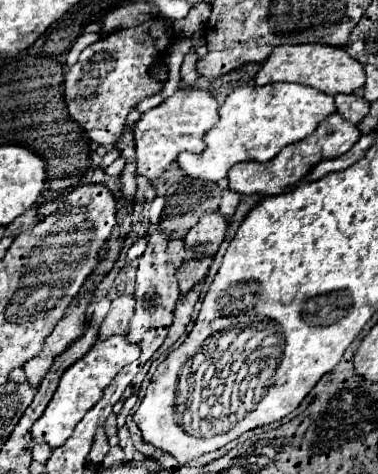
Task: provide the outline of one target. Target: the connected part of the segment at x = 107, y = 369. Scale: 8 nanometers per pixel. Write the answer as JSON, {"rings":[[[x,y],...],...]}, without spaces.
{"rings":[[[113,335],[103,341],[97,341],[79,361],[75,361],[69,369],[65,369],[59,387],[49,401],[45,413],[37,419],[37,423],[31,427],[31,435],[35,441],[45,441],[51,445],[51,449],[63,445],[71,435],[75,425],[83,419],[83,415],[101,399],[103,389],[111,383],[111,379],[119,373],[121,367],[135,361],[141,353],[141,343],[131,343],[127,337]]]}

